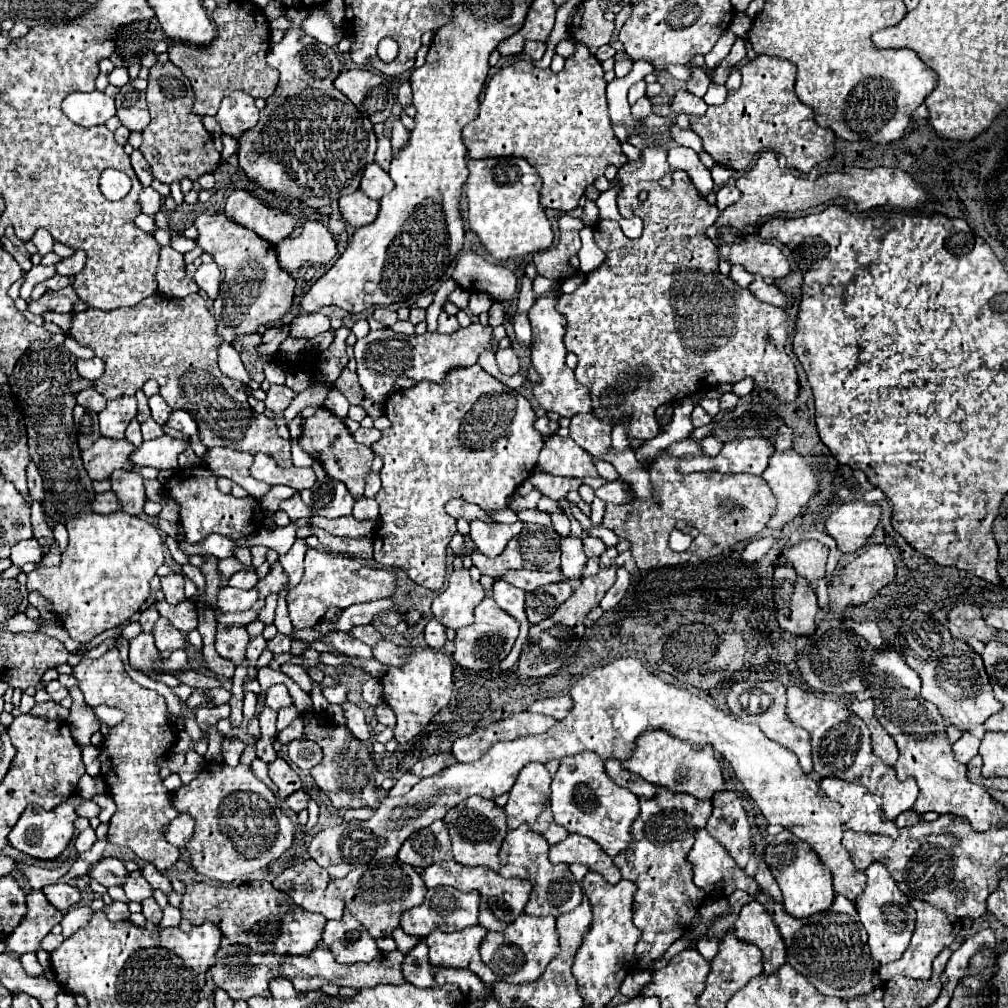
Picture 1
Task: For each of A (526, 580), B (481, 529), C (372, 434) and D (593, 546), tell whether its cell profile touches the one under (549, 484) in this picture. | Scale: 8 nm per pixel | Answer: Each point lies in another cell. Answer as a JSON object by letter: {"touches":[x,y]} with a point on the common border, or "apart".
{"A":"apart","B":"apart","C":"apart","D":"apart"}

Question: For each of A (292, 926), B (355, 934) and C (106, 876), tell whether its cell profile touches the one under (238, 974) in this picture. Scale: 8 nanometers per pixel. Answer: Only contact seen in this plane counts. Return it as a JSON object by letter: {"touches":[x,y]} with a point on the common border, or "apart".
{"A":{"touches":[272,953]},"B":{"touches":[343,963]},"C":"apart"}

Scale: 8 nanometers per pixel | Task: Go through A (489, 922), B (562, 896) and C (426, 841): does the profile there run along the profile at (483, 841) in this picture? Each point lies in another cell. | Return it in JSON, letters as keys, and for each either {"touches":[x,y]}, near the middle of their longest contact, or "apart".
{"A":{"touches":[474,866]},"B":{"touches":[500,848]},"C":{"touches":[448,837]}}

